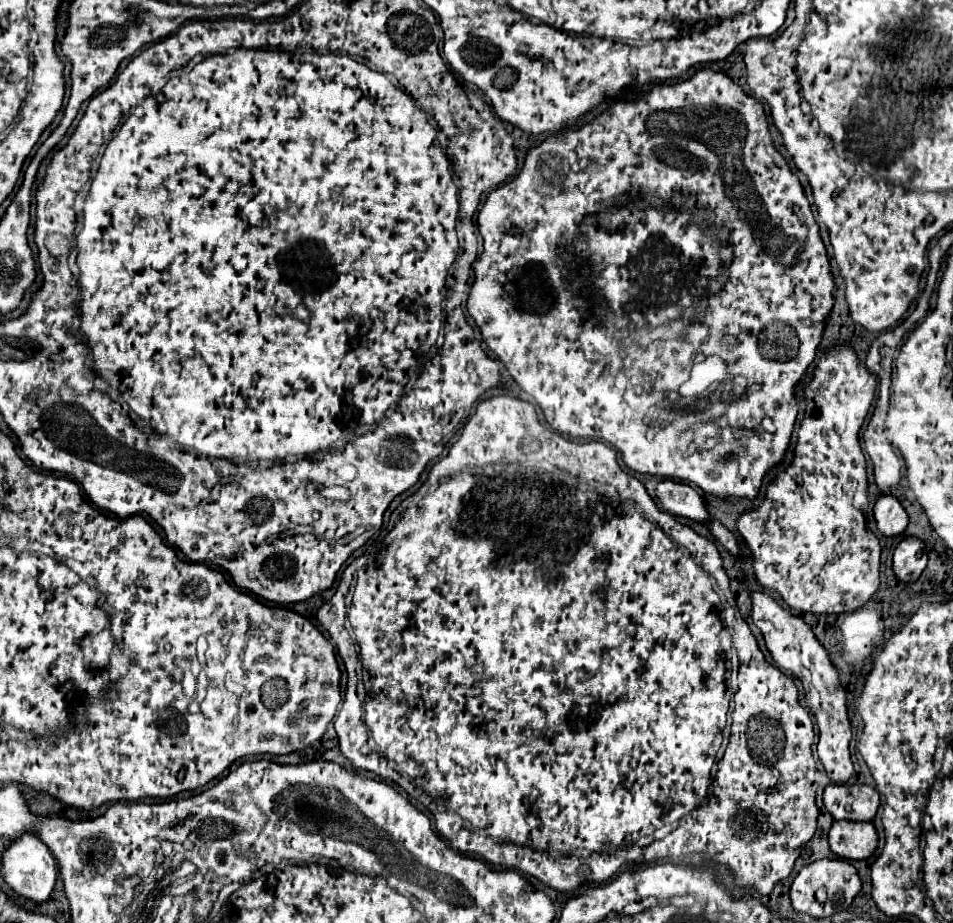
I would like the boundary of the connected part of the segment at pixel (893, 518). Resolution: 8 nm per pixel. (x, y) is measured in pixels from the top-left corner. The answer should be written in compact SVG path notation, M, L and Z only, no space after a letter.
M890 494L882 496L874 506L874 518L878 524L878 530L884 536L898 536L908 526L908 514L904 506Z

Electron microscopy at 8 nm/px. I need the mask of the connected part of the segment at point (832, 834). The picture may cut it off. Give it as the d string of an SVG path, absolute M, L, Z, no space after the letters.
M836 820L828 832L830 850L844 860L866 860L878 848L878 834L872 822Z

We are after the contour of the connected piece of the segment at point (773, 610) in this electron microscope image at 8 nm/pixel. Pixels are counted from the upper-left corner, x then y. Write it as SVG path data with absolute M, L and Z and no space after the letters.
M752 592L752 620L760 628L766 648L772 654L774 662L782 670L790 670L796 678L800 678L804 686L806 704L812 710L818 724L818 756L824 764L828 778L834 784L846 784L854 776L854 766L850 760L850 740L852 726L848 718L846 706L846 690L840 684L840 674L836 666L830 662L828 650L818 642L812 628L798 616L792 616L784 610L772 596L764 592Z

